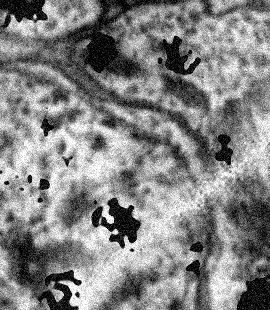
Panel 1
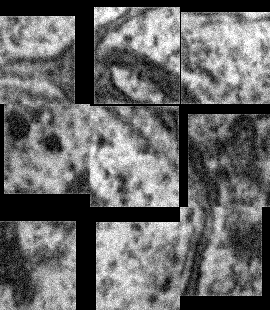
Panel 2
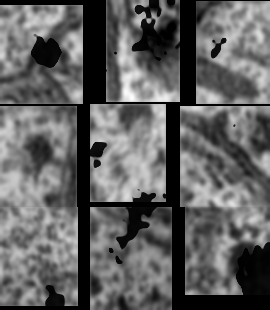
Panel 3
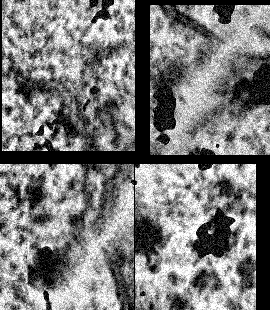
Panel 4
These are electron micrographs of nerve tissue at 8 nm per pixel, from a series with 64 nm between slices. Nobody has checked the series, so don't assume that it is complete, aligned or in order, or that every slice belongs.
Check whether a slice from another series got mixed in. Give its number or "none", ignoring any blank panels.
none

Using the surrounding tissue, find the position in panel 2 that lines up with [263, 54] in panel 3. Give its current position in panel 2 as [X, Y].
[207, 66]

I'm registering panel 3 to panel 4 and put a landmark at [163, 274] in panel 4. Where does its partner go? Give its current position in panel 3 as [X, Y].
[13, 194]

